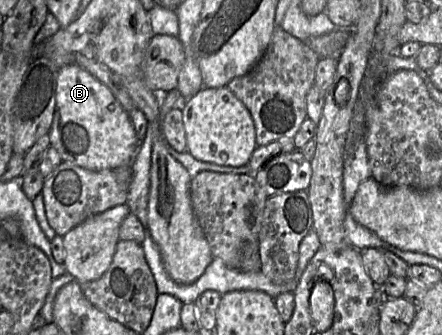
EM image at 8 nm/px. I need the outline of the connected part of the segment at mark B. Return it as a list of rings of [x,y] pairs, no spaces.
[[[78,64],[65,65],[59,69],[56,110],[49,135],[51,146],[57,149],[63,161],[92,171],[113,170],[119,166],[133,163],[140,147],[129,113],[122,108],[105,84]]]

